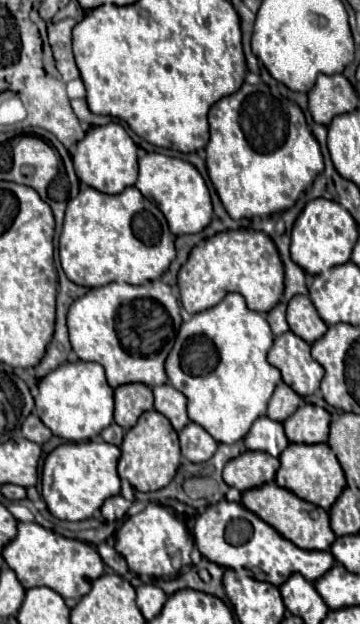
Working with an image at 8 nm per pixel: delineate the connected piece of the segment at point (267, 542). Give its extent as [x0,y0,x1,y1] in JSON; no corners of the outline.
[193,500,335,586]

